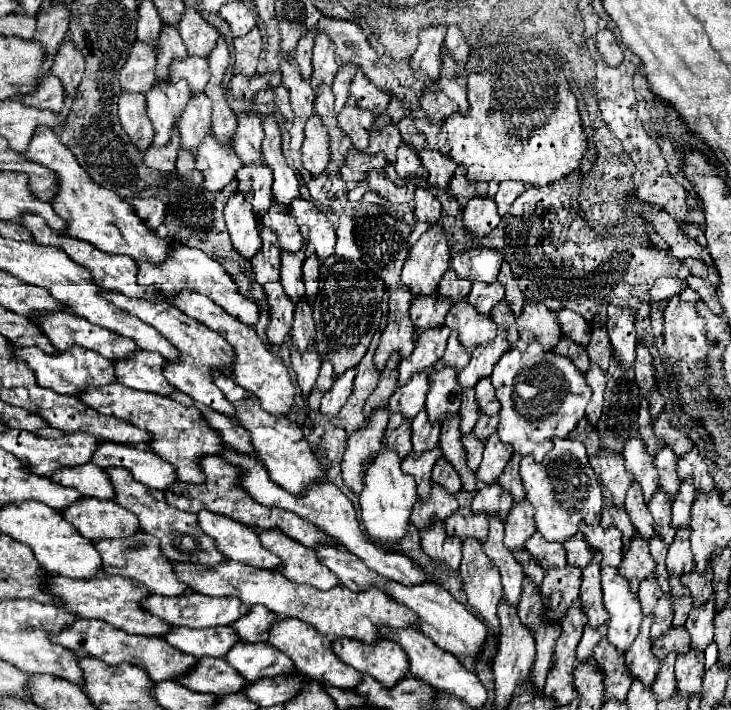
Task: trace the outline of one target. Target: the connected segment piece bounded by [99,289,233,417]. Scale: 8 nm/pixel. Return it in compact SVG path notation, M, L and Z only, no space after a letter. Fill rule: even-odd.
M101 289L99 293L101 297L105 297L109 303L117 305L119 309L125 309L127 313L139 317L143 323L149 323L151 327L155 327L177 351L179 357L175 361L165 361L163 365L163 375L165 379L181 389L183 393L187 393L193 401L215 409L219 413L225 413L229 417L233 417L233 405L225 399L225 395L213 385L213 377L209 375L209 371L225 371L229 369L229 345L225 343L225 339L221 339L221 335L213 333L209 327L205 327L203 323L187 317L185 313L181 313L177 307L173 307L165 299L155 299L155 301L147 301L147 299L131 299L127 295L121 295L119 291L109 291L109 289Z

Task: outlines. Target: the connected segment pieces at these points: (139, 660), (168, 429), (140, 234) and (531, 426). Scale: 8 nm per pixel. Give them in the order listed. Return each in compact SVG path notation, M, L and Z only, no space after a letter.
M75 619L73 623L65 625L59 633L51 635L51 641L57 645L63 645L65 649L73 651L75 655L93 655L101 661L107 661L109 665L115 663L133 663L141 669L147 671L147 675L151 677L151 681L165 681L165 679L177 679L177 675L183 675L185 671L189 671L195 663L193 655L187 655L183 651L177 651L175 647L171 647L169 643L165 643L165 639L161 637L147 637L147 635L129 635L121 629L109 627L107 623L95 621L95 619Z
M111 383L103 387L87 387L87 391L81 391L77 397L85 405L93 407L95 411L103 415L125 419L127 423L133 423L135 427L149 431L151 433L151 441L147 443L149 449L175 467L179 481L187 481L187 483L205 481L201 467L197 467L197 459L201 455L217 455L217 447L221 447L221 437L203 421L201 411L195 405L185 407L169 397L163 397L157 393L133 391L121 383Z
M37 127L33 133L33 139L29 147L25 149L25 159L31 159L57 175L57 195L51 201L51 207L55 213L65 221L65 231L71 237L89 241L97 249L105 253L117 253L117 255L129 255L133 259L149 261L149 263L161 263L159 255L165 257L171 239L159 237L155 231L151 231L133 211L133 207L123 201L117 193L97 185L85 169L77 163L75 155L61 143L61 139L49 129L49 127Z
M539 343L509 349L495 363L491 383L501 403L497 435L499 441L513 447L513 455L533 455L541 461L555 439L565 439L585 417L589 387L585 377L573 367L571 359L545 353Z

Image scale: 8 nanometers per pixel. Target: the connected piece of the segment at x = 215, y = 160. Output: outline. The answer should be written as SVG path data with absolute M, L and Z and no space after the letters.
M211 135L205 139L205 143L201 143L195 157L195 167L203 173L203 187L207 191L221 191L235 179L235 173L243 167L243 163L237 159L231 147L219 145Z

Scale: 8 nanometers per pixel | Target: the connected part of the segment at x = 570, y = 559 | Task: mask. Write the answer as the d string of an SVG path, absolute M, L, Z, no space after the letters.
M577 533L573 539L569 539L569 543L563 543L563 547L567 551L567 563L571 567L585 569L591 563L593 551L589 551L589 545L585 543L585 539L583 539L581 533Z

